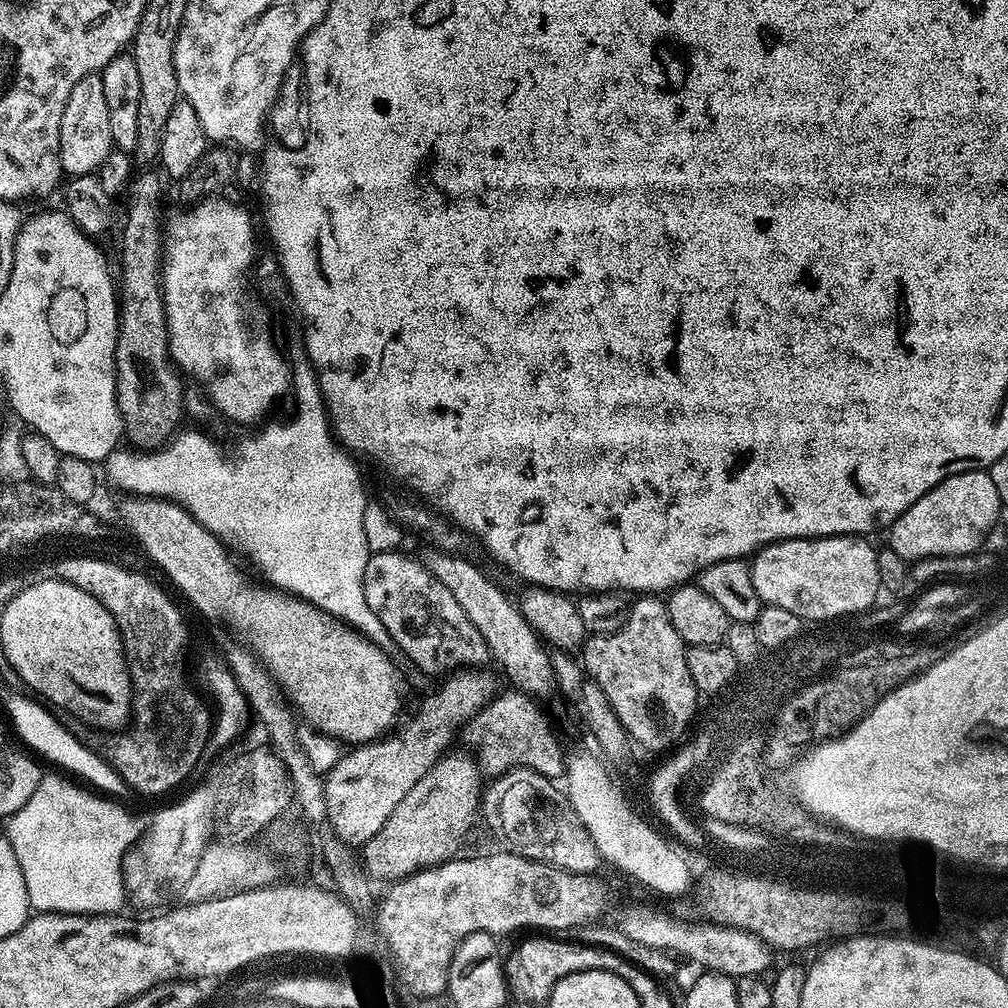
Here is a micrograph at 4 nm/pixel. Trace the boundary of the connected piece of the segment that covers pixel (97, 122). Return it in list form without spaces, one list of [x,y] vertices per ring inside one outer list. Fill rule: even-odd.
[[[90,74],[70,90],[66,110],[62,114],[60,127],[60,171],[65,177],[91,176],[99,173],[108,155],[114,151],[112,145],[109,111],[106,110],[103,78]]]

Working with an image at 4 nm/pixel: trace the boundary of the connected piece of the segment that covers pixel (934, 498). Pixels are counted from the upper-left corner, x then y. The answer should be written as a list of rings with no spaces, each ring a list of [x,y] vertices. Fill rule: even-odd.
[[[987,471],[959,472],[948,476],[896,519],[887,533],[887,543],[905,562],[928,556],[967,556],[975,553],[984,535],[999,521],[1002,505]]]

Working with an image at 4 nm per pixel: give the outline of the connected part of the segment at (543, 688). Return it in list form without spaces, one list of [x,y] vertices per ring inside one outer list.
[[[437,553],[438,556],[427,557],[426,563],[446,590],[450,590],[458,601],[458,606],[466,611],[475,629],[482,634],[487,644],[491,659],[496,660],[515,689],[527,692],[531,696],[551,690],[554,684],[552,667],[550,666],[547,649],[542,648],[543,643],[521,615],[519,607],[482,572],[468,560],[458,556],[446,556],[447,553]]]

